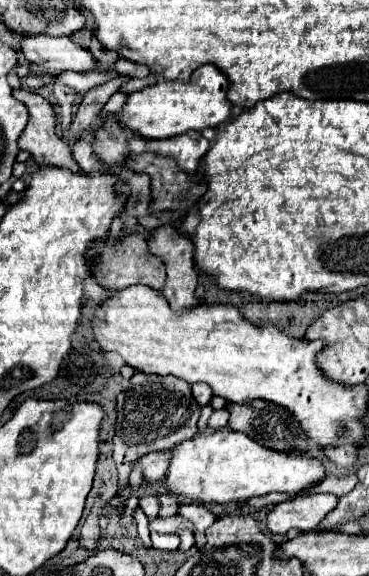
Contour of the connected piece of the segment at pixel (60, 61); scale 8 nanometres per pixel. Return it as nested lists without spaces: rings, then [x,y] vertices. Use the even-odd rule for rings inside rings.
[[[33,35],[21,39],[21,51],[29,63],[55,71],[93,71],[95,59],[87,49],[81,49],[71,37]]]

